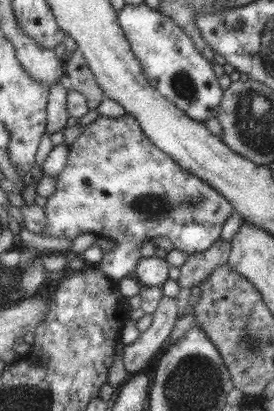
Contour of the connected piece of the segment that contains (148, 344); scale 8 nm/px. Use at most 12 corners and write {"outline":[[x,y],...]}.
{"outline":[[161,296],[152,323],[123,348],[127,375],[169,341],[177,297]]}

